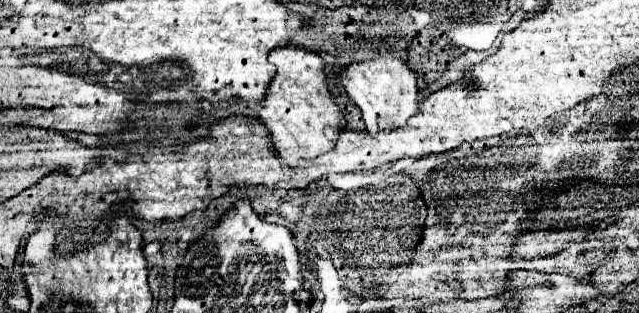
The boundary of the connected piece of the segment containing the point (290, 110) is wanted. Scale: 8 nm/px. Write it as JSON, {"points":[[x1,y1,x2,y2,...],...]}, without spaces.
{"points":[[286,45,274,49,268,59,276,65,276,75,268,85,258,119,270,131,270,141,274,143,284,163,294,167,298,159,314,159,334,149,338,131,344,129,346,119,328,93,322,57,302,47]]}

